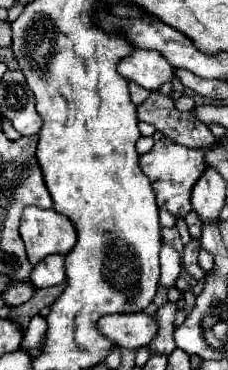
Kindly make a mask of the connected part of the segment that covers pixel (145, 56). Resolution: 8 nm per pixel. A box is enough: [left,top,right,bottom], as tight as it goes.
[119,49,175,91]

